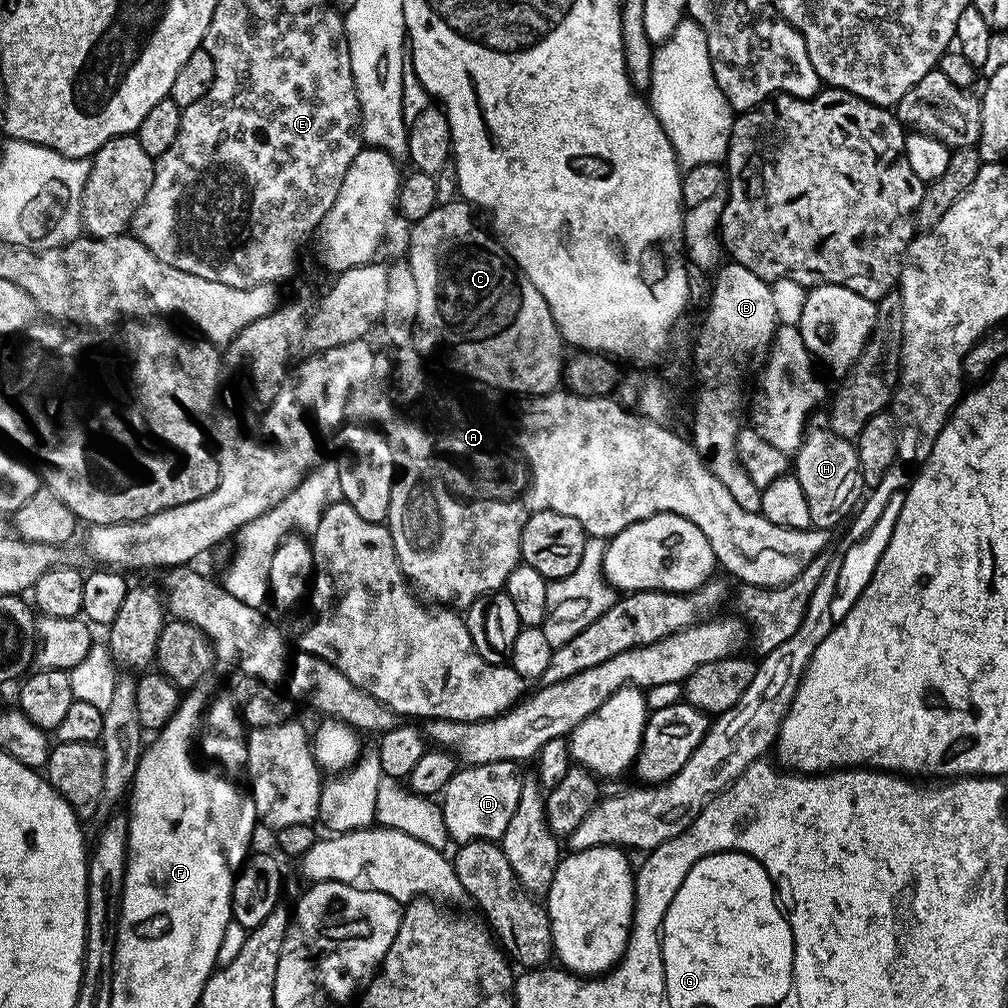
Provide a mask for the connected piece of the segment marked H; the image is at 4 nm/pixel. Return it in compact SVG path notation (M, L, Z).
M812 426L805 431L804 440L794 453L794 475L802 482L802 491L810 505L812 527L832 530L840 519L843 521L857 507L862 481L856 446L853 441L833 432L831 427Z

